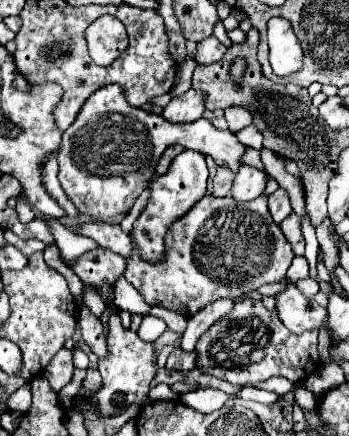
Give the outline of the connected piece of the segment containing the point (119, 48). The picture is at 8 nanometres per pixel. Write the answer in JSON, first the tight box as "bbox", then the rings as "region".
{"bbox":[85,16,129,66],"region":[[[113,16],[97,18],[85,36],[89,42],[89,54],[99,66],[109,66],[113,60],[117,60],[127,50],[129,42],[125,26]]]}

